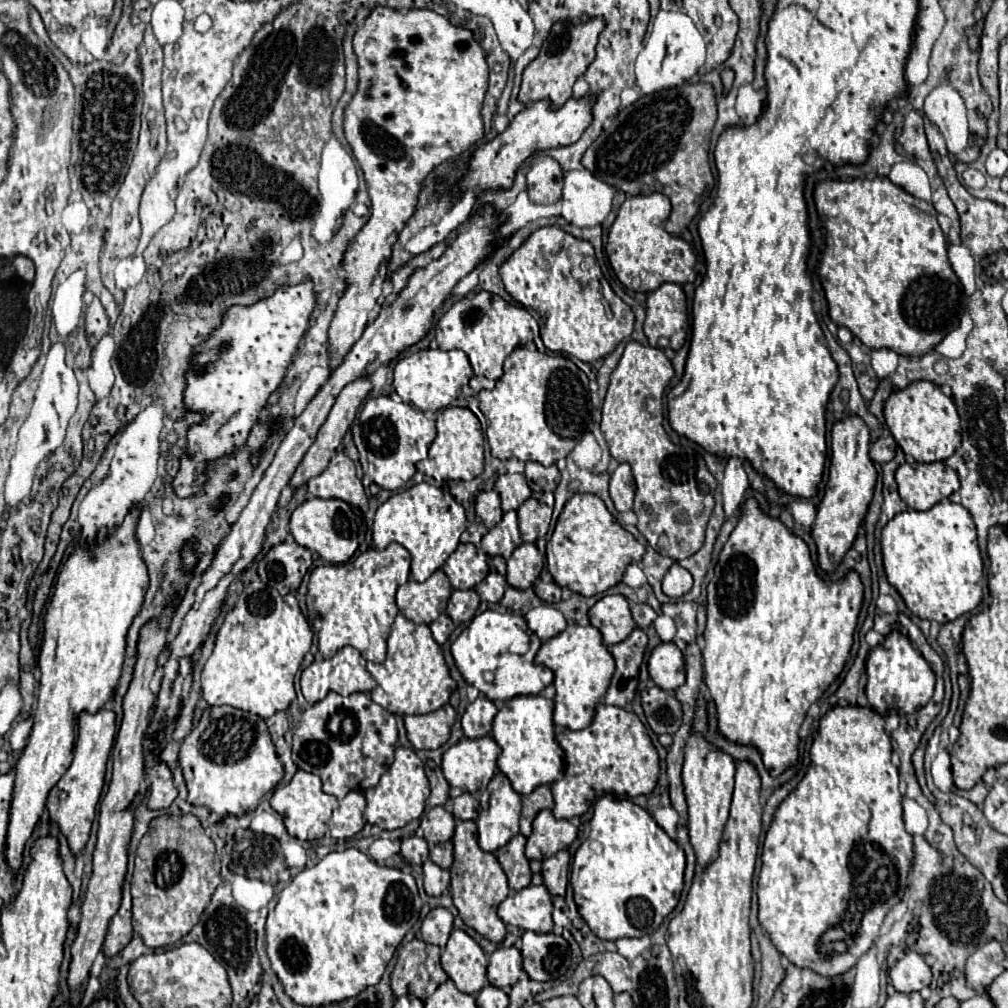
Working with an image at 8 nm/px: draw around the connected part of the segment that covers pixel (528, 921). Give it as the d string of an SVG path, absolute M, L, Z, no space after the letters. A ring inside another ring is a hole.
M530 884L520 892L512 892L498 906L498 916L504 924L518 926L520 930L552 932L552 896L544 884Z

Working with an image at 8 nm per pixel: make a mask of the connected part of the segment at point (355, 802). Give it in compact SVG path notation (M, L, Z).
M348 792L332 816L332 838L352 838L364 828L366 798L362 792Z

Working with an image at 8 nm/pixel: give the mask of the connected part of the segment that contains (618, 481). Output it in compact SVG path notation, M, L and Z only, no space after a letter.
M618 464L610 478L610 498L618 512L632 510L634 502L634 476L628 464Z

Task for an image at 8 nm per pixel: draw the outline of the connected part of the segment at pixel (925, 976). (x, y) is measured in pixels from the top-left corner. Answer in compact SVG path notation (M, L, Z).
M908 950L902 960L890 968L890 982L898 992L916 992L930 984L932 972L924 956Z

